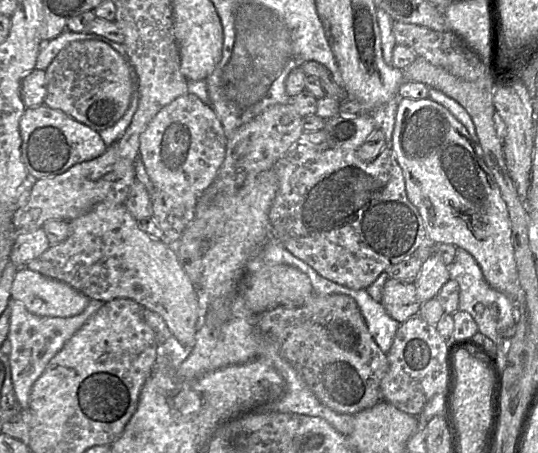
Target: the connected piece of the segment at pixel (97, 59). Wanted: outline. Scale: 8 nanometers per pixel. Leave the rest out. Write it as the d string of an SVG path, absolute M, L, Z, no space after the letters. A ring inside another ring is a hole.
M103 41L73 42L57 55L45 72L47 94L44 105L61 110L98 132L116 124L129 108L132 80L127 63Z

